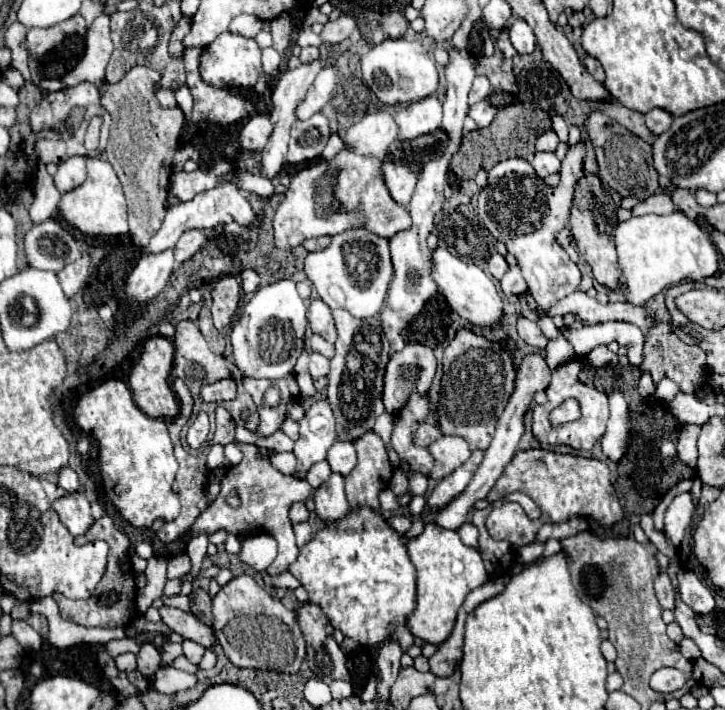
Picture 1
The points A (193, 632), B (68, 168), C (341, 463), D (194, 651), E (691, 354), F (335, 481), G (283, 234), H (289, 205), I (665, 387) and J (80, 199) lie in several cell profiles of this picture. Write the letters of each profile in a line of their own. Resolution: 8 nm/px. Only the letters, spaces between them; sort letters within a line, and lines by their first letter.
A
B
C
D
E
F
G H
I
J

